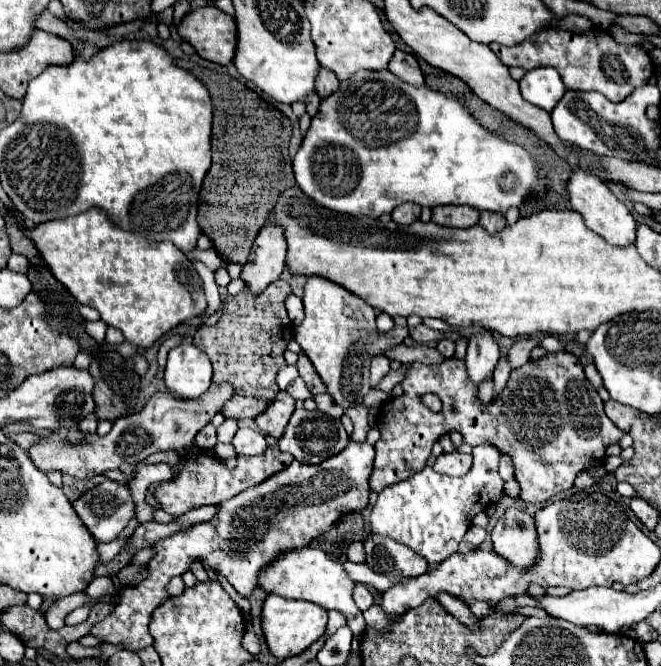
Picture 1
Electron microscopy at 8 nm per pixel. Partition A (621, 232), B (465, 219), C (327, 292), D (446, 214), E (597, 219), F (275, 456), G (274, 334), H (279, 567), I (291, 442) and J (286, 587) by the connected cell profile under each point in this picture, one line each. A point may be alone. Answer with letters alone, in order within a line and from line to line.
A E
B D
C
F
G
H J
I

